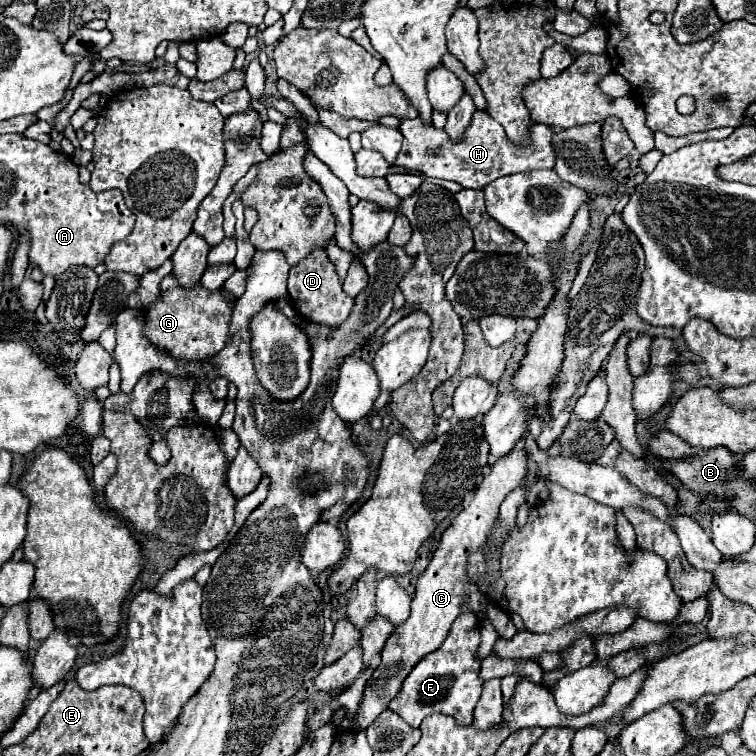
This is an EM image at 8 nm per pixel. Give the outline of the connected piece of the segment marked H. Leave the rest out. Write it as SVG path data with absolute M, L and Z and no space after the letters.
M476 111L472 123L466 127L462 141L450 141L444 129L436 129L434 125L426 125L424 119L400 119L398 129L404 135L402 149L396 157L396 167L404 167L414 173L422 173L426 177L438 177L456 181L463 188L484 189L498 177L514 175L532 169L552 169L556 155L552 149L554 129L548 125L532 123L530 125L530 143L514 145L506 139L504 129L496 123L486 111Z

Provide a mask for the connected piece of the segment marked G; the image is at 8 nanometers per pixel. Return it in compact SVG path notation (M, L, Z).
M168 275L160 281L158 299L142 309L142 315L144 315L142 333L146 335L146 339L152 345L156 345L164 353L170 353L178 361L208 361L216 353L220 353L228 341L228 323L230 323L230 315L232 315L234 305L236 305L236 299L232 299L224 289L208 291L198 283L192 291L184 291L184 287L180 287L176 283L176 277Z

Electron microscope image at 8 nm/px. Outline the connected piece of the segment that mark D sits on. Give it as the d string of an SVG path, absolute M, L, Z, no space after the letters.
M314 249L306 259L302 259L290 269L288 293L294 305L304 303L304 319L314 323L324 323L328 327L338 327L354 307L354 299L342 291L336 267L330 263L328 255L320 249Z

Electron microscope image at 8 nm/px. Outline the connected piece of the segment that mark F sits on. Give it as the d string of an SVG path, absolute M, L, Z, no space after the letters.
M462 613L450 627L450 633L440 649L426 655L406 677L402 691L390 701L390 709L398 713L410 727L418 727L424 717L440 711L450 715L460 725L470 725L474 707L480 699L482 679L478 677L480 661L476 659L476 649L480 643L480 625L474 613Z

